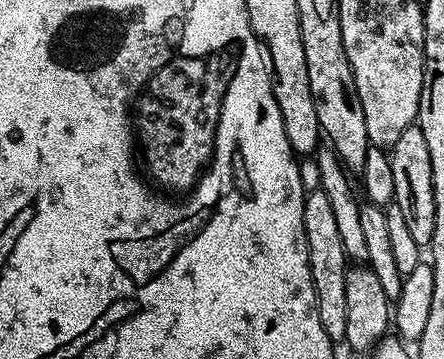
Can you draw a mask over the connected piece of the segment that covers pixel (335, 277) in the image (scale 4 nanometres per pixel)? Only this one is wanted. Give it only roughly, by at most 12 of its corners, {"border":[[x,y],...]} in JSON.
{"border":[[309,192],[304,233],[320,325],[345,340],[348,260],[328,193]]}

